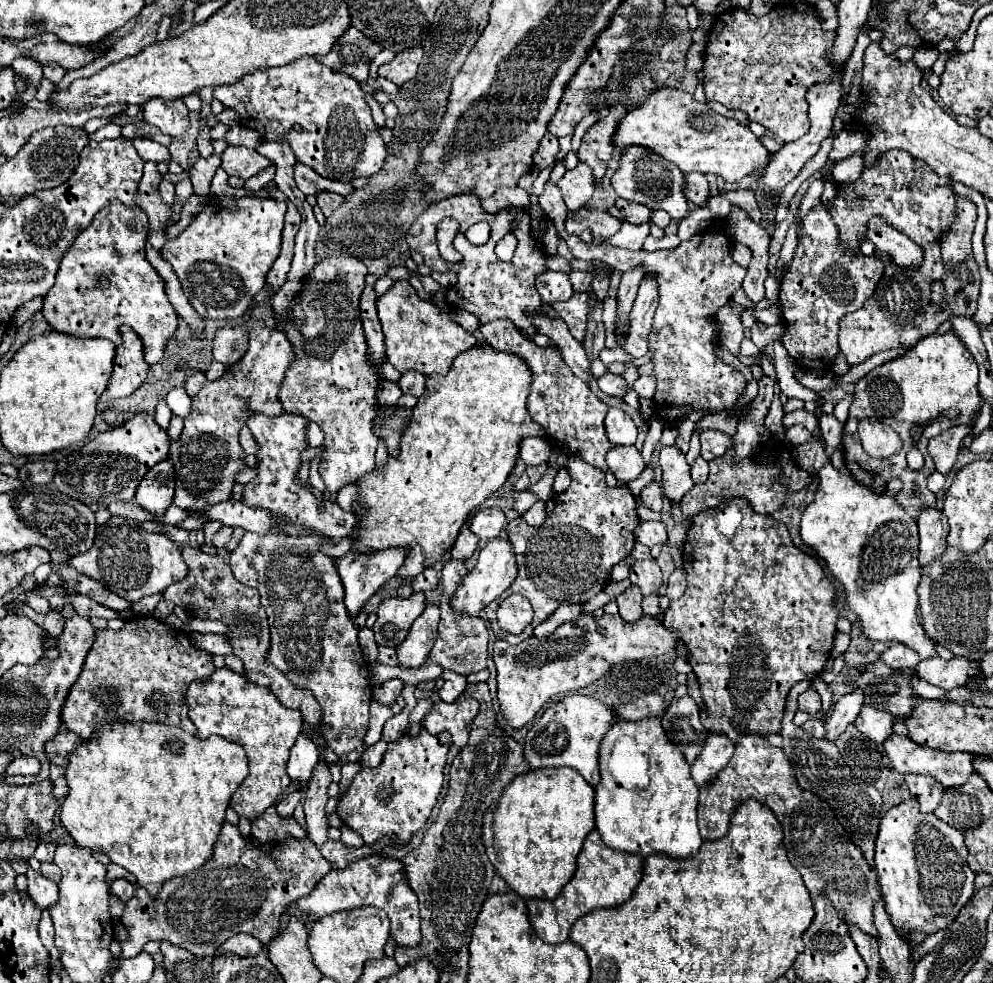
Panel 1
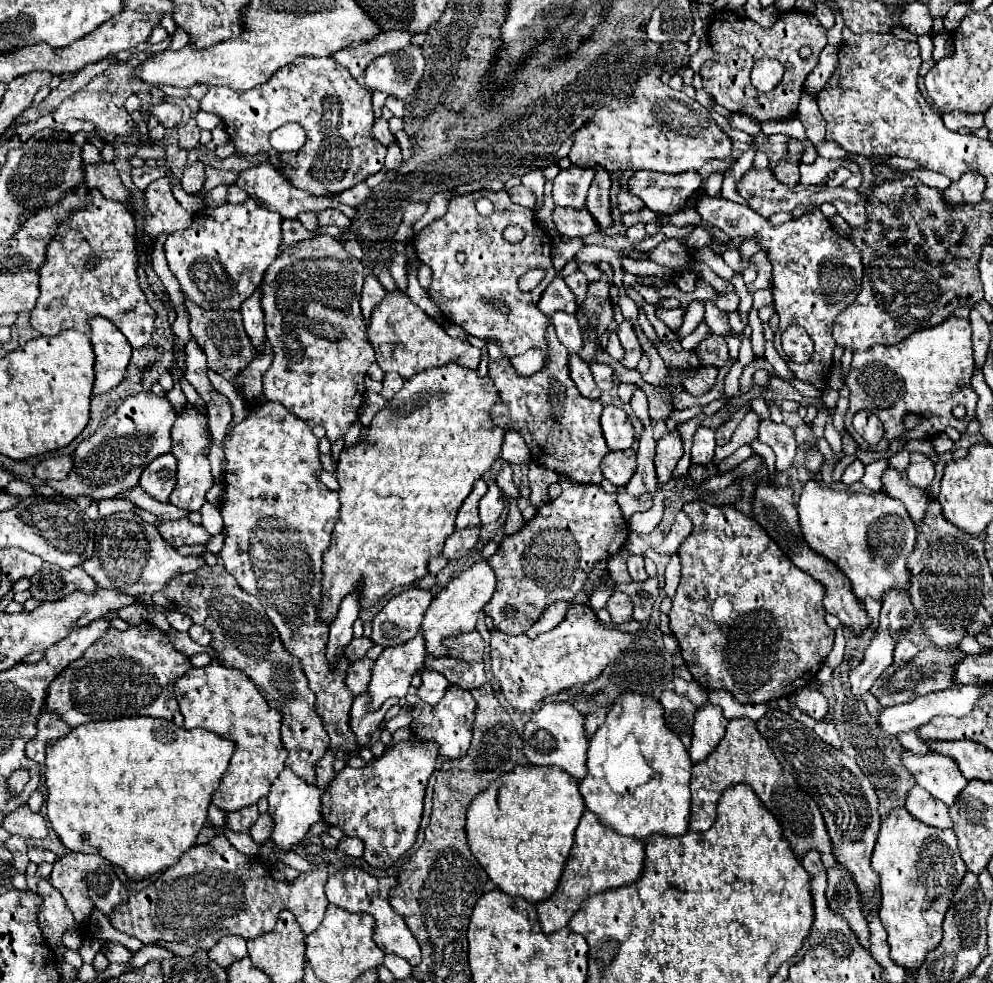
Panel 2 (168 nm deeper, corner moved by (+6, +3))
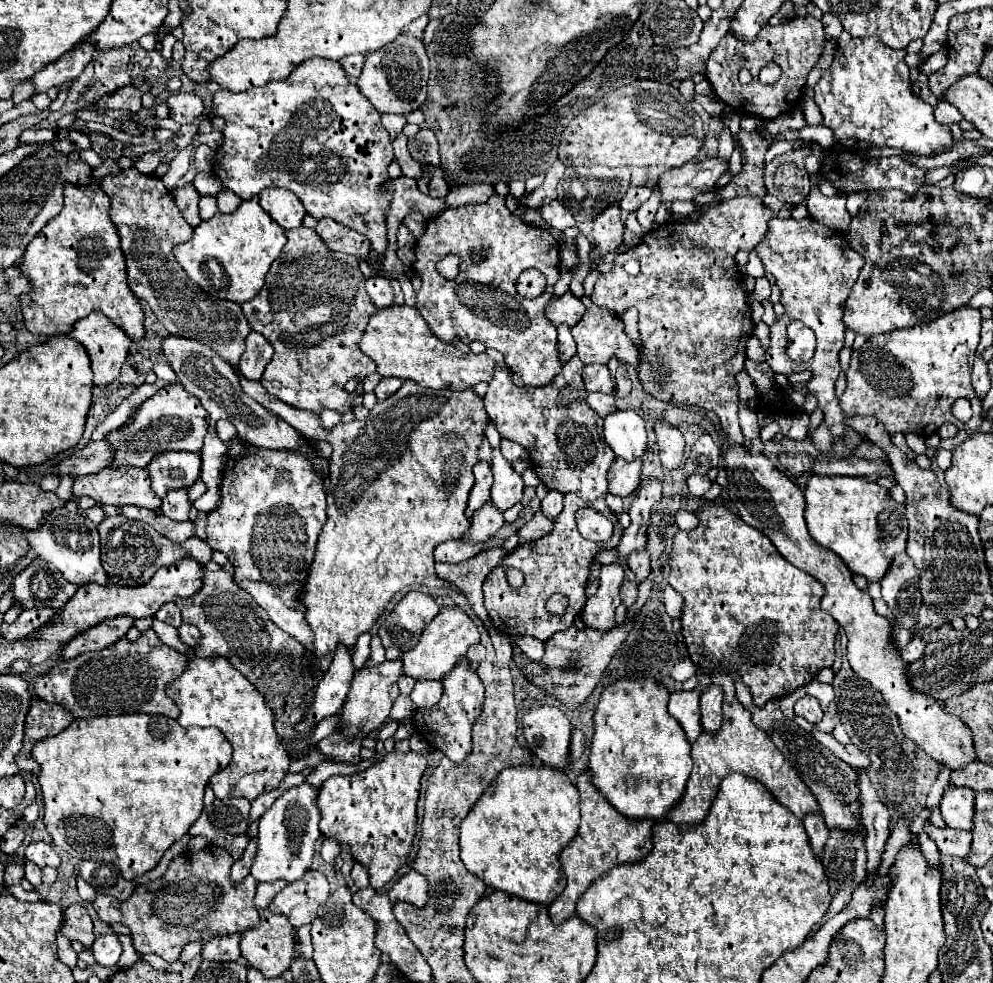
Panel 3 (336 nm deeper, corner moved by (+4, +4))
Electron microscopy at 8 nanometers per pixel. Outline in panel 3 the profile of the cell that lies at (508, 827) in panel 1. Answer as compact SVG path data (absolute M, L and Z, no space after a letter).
M509 767L487 787L461 823L461 861L487 887L549 905L565 889L559 853L579 827L579 793L569 777L553 767Z

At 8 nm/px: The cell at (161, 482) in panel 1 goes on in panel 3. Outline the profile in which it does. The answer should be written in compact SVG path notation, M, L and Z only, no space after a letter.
M201 451L197 453L159 453L149 463L151 485L157 497L165 497L173 489L189 489L201 475Z

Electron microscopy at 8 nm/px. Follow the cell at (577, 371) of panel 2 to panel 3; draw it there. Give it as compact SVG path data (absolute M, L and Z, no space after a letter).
M589 393L589 395L587 395L587 403L589 403L589 407L591 407L599 417L607 417L607 413L615 413L615 411L617 411L617 405L615 405L615 397L613 397L613 395Z

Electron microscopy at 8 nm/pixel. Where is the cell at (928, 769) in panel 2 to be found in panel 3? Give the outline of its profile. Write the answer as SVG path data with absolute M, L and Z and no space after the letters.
M949 787L941 799L941 815L947 827L971 831L973 825L973 811L975 811L975 793L967 787Z

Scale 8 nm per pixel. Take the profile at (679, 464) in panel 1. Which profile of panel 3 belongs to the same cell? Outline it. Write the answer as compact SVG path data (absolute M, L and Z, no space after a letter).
M657 421L655 427L655 437L659 445L659 457L665 469L677 469L683 459L683 435L677 427L669 425L667 421Z

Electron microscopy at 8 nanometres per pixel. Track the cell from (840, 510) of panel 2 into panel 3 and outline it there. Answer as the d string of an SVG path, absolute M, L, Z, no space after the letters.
M811 475L805 487L805 501L805 519L811 537L837 553L853 573L867 577L867 581L881 581L893 557L905 551L907 517L903 505L891 499L889 489L865 481L865 477Z

